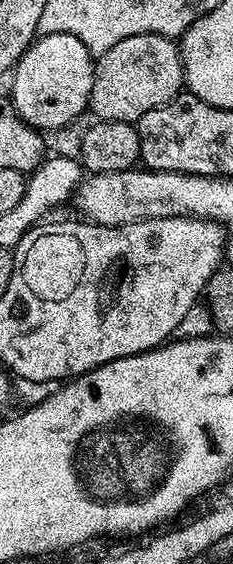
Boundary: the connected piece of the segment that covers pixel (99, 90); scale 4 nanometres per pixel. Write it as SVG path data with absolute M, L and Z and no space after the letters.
M141 33L138 35L131 35L122 41L118 41L118 45L114 45L110 49L106 49L106 53L99 56L95 60L94 81L92 82L92 97L90 100L91 114L96 114L95 118L100 121L107 121L109 123L130 123L135 125L146 113L150 113L150 109L158 109L162 105L166 105L174 98L175 95L181 94L182 88L185 86L184 82L184 63L180 60L179 46L169 36L154 35L151 33Z

